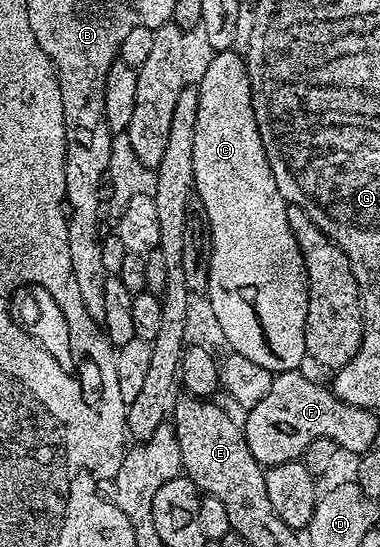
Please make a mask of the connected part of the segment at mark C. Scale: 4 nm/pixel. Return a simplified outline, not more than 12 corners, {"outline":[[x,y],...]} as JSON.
{"outline":[[247,61],[197,81],[205,299],[273,374],[307,355],[307,272]]}

